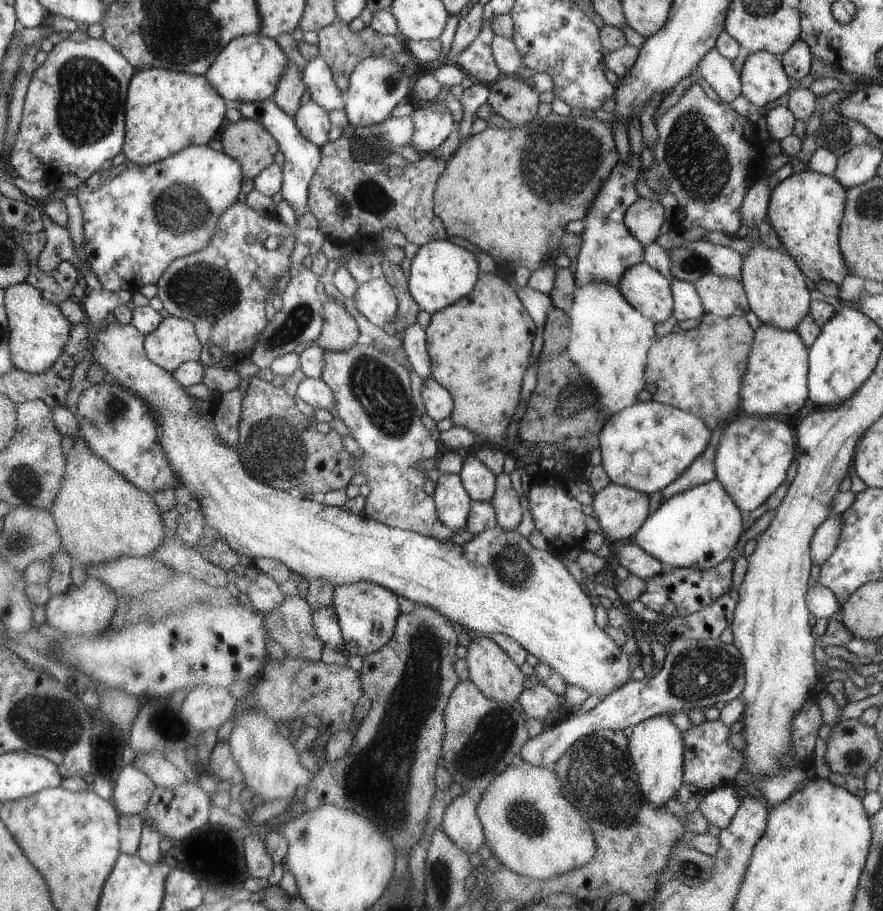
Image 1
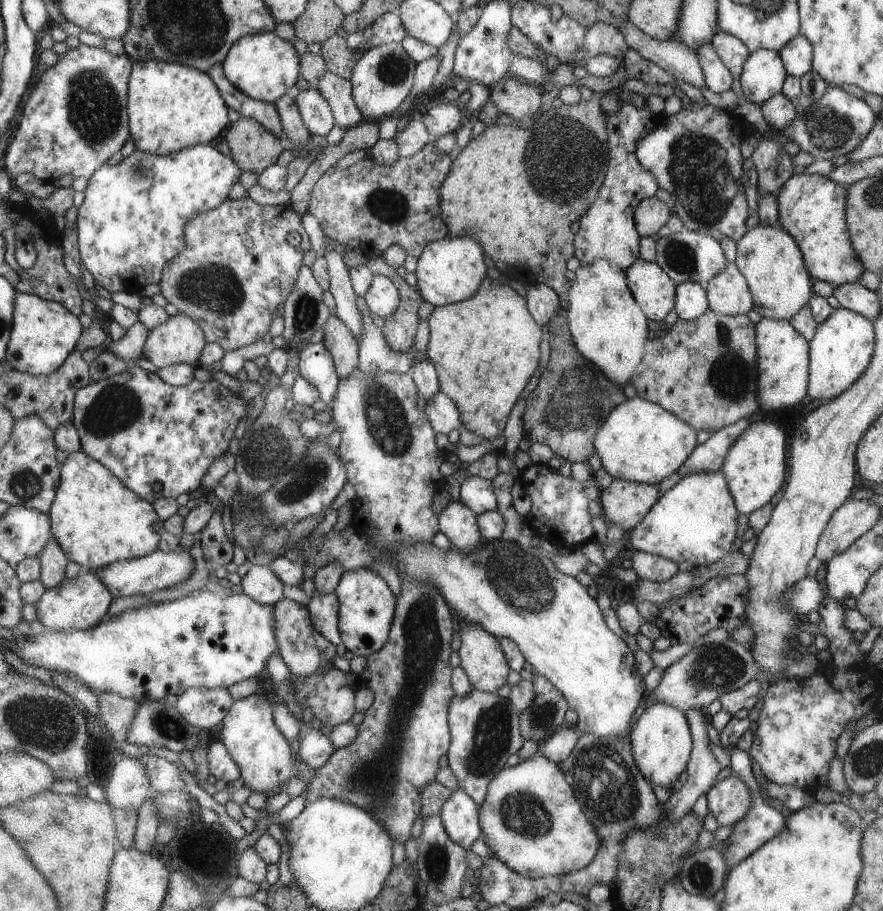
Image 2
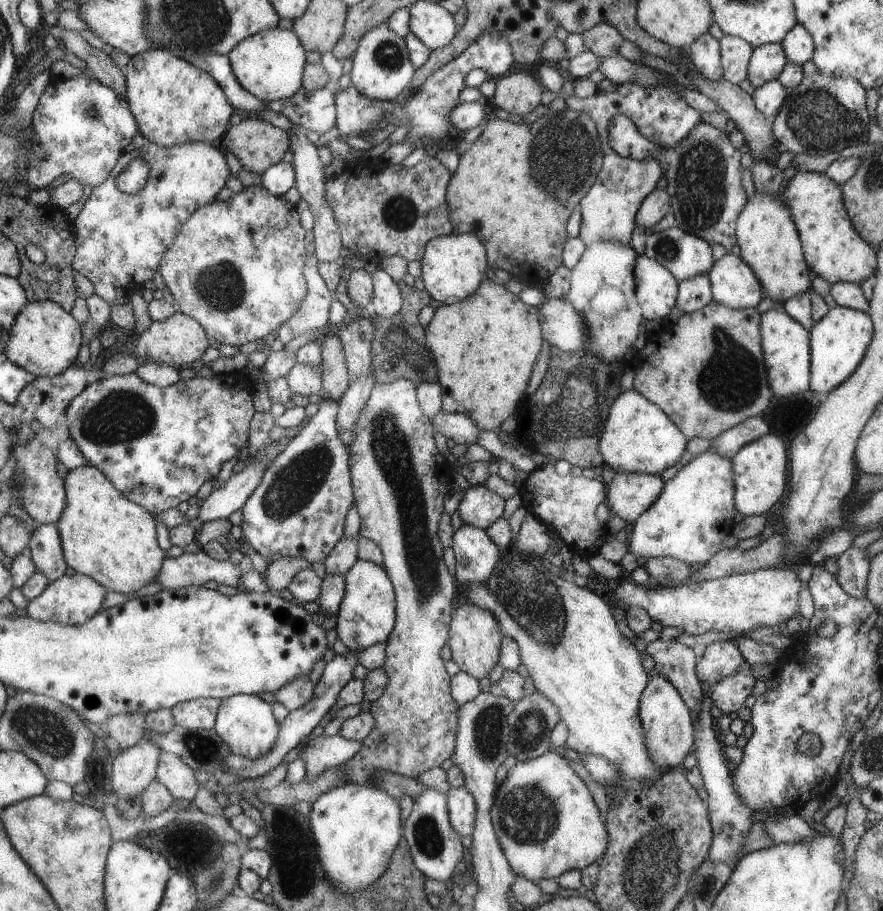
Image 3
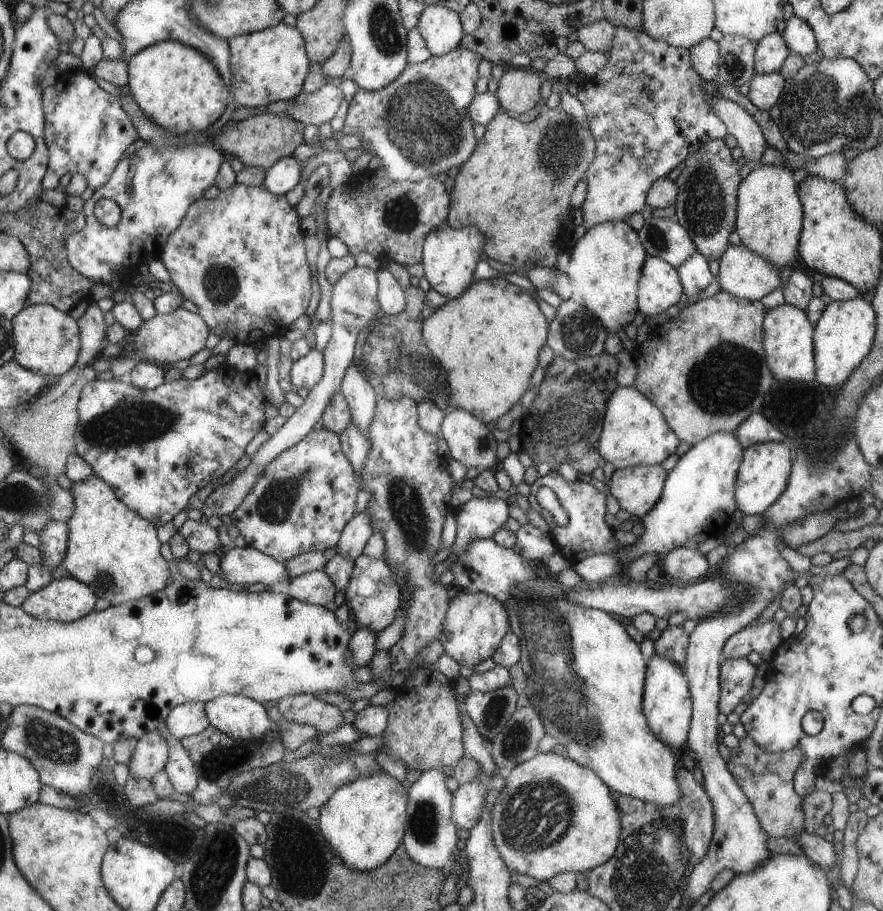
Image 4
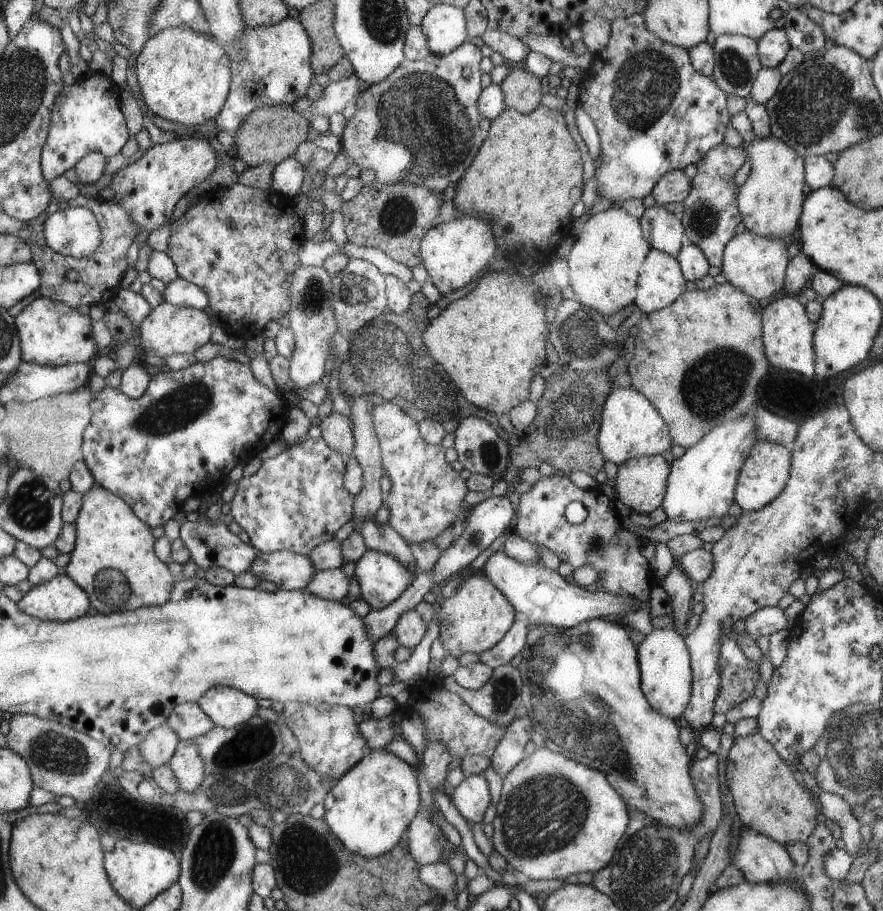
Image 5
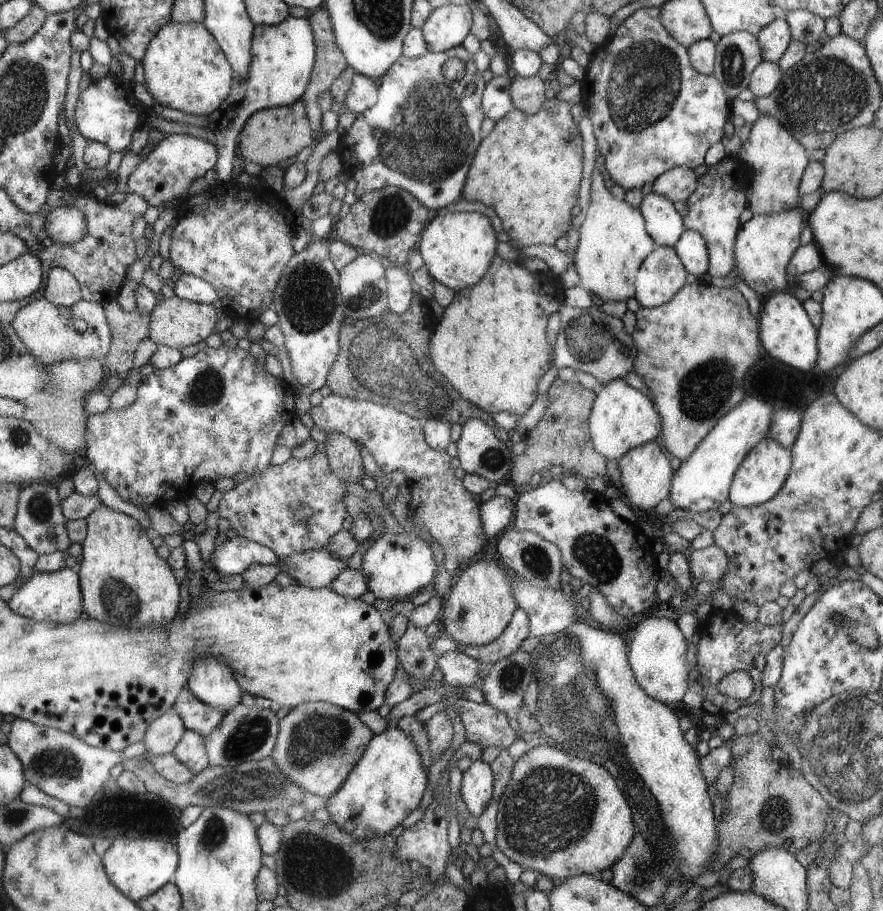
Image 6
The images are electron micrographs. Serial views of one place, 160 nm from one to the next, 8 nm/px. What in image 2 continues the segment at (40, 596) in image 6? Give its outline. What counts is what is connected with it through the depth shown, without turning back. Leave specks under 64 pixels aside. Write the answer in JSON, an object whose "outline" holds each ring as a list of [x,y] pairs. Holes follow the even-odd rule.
{"outline":[[[82,570],[74,579],[66,578],[61,586],[47,589],[41,600],[35,605],[37,618],[45,628],[56,631],[69,629],[92,629],[108,616],[110,606],[114,603],[114,593],[105,586],[93,570]]]}

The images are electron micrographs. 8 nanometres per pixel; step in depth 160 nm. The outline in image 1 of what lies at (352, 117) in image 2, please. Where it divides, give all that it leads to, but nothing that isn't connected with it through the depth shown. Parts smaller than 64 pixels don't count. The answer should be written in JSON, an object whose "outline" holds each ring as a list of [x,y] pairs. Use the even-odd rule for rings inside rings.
{"outline":[[[317,55],[315,58],[309,59],[302,70],[302,83],[305,90],[310,94],[310,100],[317,106],[324,108],[326,111],[333,109],[343,108],[344,106],[344,94],[338,88],[338,85],[334,82],[333,73],[330,71],[330,65],[326,63],[326,60]]]}

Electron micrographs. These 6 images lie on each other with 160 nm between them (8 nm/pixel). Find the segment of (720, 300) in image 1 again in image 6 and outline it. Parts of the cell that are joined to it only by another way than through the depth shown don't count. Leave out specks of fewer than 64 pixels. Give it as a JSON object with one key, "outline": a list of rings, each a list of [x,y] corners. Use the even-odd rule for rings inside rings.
{"outline":[[[797,206],[797,208],[787,208],[769,215],[753,215],[738,231],[733,249],[733,270],[760,298],[765,298],[776,291],[793,295],[795,285],[787,281],[786,266],[800,246],[799,235],[806,222],[807,213]]]}

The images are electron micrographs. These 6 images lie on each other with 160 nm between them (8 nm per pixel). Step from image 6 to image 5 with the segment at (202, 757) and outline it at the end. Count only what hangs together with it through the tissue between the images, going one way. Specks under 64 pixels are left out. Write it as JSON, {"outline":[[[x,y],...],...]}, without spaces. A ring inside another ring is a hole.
{"outline":[[[191,739],[179,740],[168,765],[177,779],[179,790],[191,793],[202,782],[206,774],[197,745]]]}

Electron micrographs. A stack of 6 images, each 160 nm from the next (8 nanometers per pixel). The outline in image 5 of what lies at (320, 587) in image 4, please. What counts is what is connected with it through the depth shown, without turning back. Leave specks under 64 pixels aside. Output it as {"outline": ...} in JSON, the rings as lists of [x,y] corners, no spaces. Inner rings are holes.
{"outline":[[[339,567],[313,573],[301,589],[326,601],[339,601],[346,596],[347,586],[349,580]]]}

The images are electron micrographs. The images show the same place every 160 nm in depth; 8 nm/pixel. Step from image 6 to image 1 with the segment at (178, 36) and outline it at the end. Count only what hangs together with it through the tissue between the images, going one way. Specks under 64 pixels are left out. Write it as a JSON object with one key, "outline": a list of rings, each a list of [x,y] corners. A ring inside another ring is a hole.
{"outline":[[[151,67],[145,70],[137,70],[134,74],[134,78],[130,82],[130,91],[128,92],[127,110],[126,110],[126,143],[122,150],[125,154],[126,160],[132,163],[138,164],[141,167],[146,167],[159,160],[167,158],[168,156],[174,155],[177,151],[181,151],[189,145],[205,145],[205,142],[221,129],[221,124],[226,124],[223,120],[225,118],[225,104],[219,94],[215,94],[215,89],[210,85],[210,81],[203,75],[192,75],[191,73],[182,73],[177,71],[168,71],[157,67]]]}

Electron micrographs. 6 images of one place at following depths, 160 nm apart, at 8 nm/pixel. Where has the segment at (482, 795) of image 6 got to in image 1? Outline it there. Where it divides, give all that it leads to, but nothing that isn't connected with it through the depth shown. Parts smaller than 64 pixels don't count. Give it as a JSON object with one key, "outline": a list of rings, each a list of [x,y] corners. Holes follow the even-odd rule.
{"outline":[[[463,792],[445,807],[439,829],[469,855],[483,844],[484,832],[481,832],[481,823],[477,804]]]}

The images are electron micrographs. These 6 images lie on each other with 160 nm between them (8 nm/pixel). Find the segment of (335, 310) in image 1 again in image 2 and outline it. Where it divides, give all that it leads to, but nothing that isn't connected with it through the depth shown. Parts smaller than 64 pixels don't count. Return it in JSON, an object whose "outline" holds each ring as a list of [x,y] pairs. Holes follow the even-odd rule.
{"outline":[[[329,315],[322,324],[320,343],[332,356],[338,378],[351,376],[359,366],[358,344],[353,333],[341,322],[337,315]]]}

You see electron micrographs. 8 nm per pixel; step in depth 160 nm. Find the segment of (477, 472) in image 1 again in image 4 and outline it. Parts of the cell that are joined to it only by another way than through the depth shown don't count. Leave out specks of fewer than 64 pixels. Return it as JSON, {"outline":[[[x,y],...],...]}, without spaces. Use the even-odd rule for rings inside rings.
{"outline":[[[494,496],[471,497],[455,512],[456,533],[451,550],[455,559],[473,539],[492,538],[492,534],[510,520],[506,500]]]}

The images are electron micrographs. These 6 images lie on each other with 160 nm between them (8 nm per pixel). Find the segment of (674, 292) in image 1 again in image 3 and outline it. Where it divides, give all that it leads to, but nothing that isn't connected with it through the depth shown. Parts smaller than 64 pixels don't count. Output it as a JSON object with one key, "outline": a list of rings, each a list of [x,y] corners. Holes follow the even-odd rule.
{"outline":[[[707,273],[695,275],[679,283],[678,299],[675,306],[679,312],[690,313],[705,306],[712,299],[712,292]]]}

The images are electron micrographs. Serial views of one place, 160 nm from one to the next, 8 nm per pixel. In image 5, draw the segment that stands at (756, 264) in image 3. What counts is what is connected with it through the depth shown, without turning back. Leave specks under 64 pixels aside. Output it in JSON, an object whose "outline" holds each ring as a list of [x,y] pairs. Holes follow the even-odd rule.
{"outline":[[[771,134],[765,138],[745,142],[743,148],[750,160],[749,174],[739,187],[738,207],[745,230],[757,236],[785,238],[797,228],[802,216],[801,186],[803,186],[803,159],[797,152]]]}

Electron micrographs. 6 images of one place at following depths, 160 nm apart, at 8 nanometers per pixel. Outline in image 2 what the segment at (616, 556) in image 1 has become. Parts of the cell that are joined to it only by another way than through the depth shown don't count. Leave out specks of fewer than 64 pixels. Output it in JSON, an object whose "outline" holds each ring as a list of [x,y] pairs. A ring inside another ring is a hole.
{"outline":[[[635,551],[630,560],[631,568],[639,579],[666,581],[678,571],[674,562],[643,551]]]}

